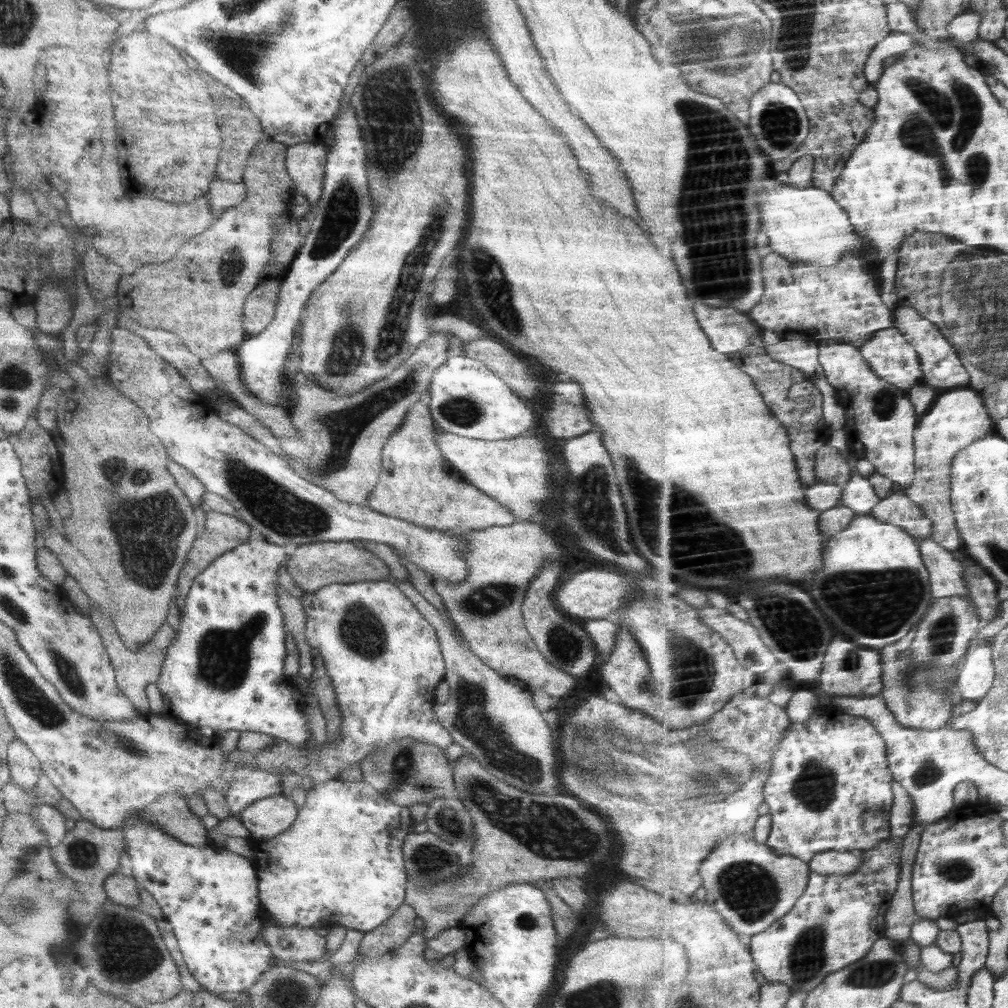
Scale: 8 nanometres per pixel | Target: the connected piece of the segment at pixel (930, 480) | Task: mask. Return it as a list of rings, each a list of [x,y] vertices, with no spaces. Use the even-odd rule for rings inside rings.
[[[973,387],[942,391],[939,398],[934,403],[934,408],[921,417],[921,424],[918,425],[917,477],[915,483],[906,490],[906,494],[924,507],[930,514],[930,519],[936,522],[931,538],[950,550],[961,550],[964,549],[964,538],[958,528],[957,513],[953,507],[953,464],[961,450],[998,432],[998,429],[985,398]]]

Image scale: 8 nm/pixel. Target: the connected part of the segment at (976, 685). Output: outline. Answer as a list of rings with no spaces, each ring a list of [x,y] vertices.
[[[989,638],[979,642],[961,668],[958,689],[966,700],[981,701],[993,689],[998,676],[993,644]]]

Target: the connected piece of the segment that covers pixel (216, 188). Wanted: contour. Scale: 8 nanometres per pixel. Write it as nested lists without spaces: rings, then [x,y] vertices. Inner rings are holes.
[[[215,178],[210,183],[210,190],[206,193],[212,212],[216,217],[232,206],[242,204],[247,197],[246,185],[242,182],[226,182]]]

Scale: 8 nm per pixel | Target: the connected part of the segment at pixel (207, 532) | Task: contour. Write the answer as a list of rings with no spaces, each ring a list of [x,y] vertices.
[[[212,509],[205,511],[205,523],[201,526],[200,533],[191,546],[190,552],[187,554],[185,563],[183,564],[180,574],[177,576],[178,599],[177,604],[182,614],[186,595],[189,593],[193,578],[196,578],[201,572],[221,554],[232,550],[235,546],[248,540],[251,536],[252,527],[248,523],[228,514],[222,514]]]

